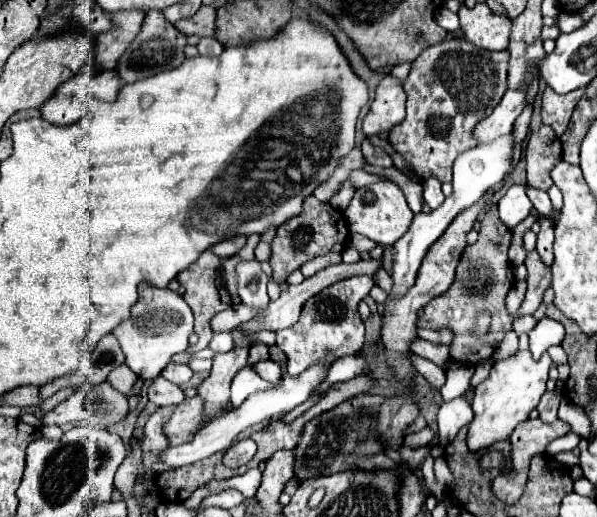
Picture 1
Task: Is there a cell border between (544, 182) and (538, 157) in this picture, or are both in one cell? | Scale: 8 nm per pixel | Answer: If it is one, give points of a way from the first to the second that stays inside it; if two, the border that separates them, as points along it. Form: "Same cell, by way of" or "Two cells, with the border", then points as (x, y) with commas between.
Same cell, by way of (541, 170)

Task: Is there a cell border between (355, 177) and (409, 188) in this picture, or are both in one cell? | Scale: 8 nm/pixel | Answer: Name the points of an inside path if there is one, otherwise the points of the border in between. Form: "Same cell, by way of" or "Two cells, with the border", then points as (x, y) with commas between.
Two cells, with the border (361, 169), (366, 173), (381, 175), (385, 178), (385, 180)

